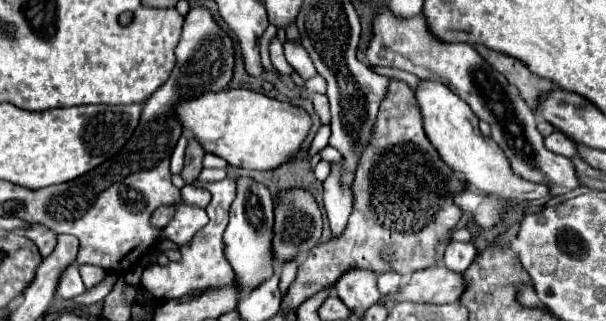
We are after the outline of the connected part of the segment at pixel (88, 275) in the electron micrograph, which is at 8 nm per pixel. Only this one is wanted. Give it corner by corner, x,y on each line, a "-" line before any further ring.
79,266
81,270
81,278
83,278
83,284
99,284
101,282
101,268
97,266

